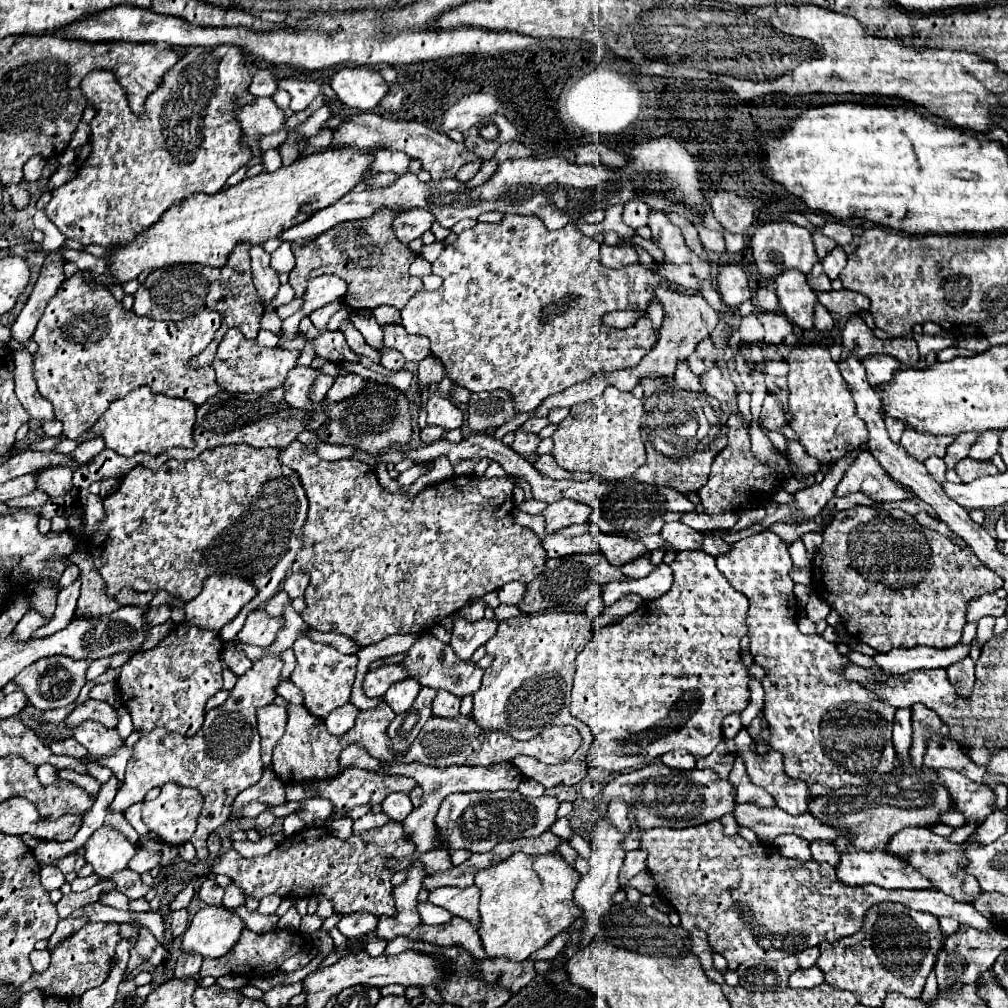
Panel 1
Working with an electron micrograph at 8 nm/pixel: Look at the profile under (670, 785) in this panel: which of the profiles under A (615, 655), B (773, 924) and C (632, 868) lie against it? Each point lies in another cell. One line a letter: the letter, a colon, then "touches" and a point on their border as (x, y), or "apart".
A: touches (635, 769)
B: touches (677, 828)
C: apart

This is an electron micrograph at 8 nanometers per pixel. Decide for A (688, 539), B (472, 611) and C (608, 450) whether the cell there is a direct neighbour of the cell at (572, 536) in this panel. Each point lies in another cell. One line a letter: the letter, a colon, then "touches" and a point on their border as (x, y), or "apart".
A: apart
B: apart
C: apart

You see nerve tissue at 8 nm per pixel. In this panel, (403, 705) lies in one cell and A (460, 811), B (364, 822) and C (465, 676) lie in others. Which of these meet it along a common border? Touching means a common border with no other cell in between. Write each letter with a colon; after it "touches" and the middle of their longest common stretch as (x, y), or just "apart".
A: apart
B: apart
C: touches (416, 680)

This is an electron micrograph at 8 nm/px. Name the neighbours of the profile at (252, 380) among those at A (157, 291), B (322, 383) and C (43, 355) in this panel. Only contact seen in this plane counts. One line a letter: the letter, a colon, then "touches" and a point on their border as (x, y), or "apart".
A: touches (225, 334)
B: apart
C: touches (216, 379)

